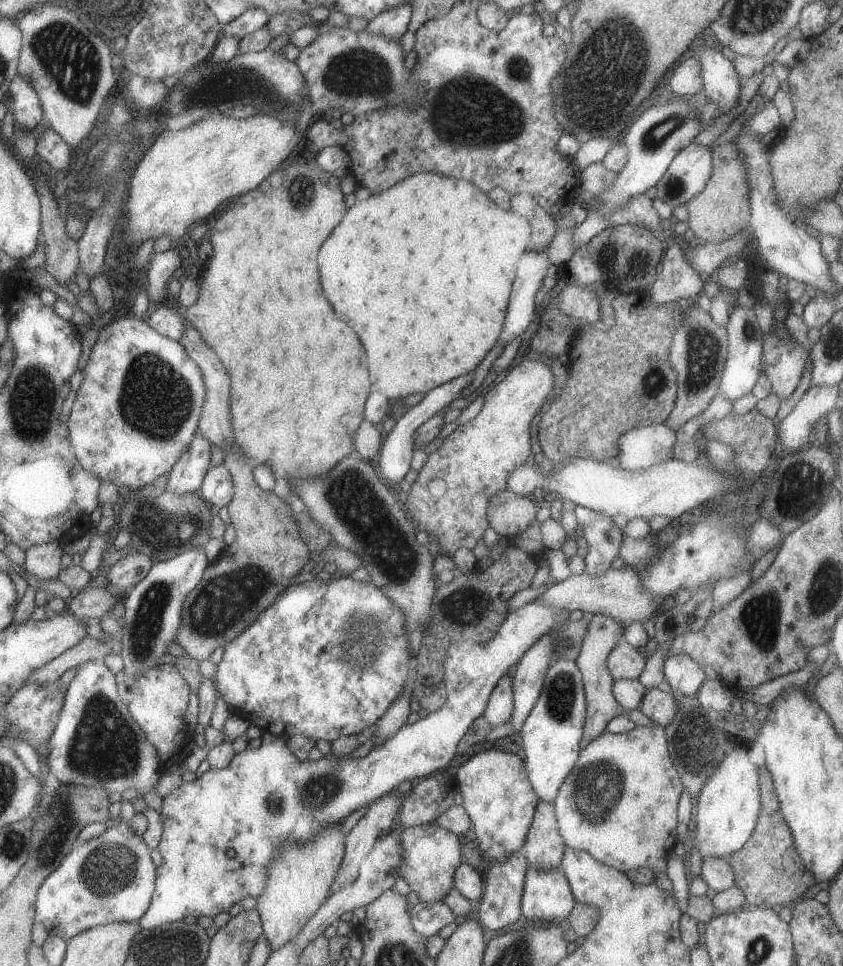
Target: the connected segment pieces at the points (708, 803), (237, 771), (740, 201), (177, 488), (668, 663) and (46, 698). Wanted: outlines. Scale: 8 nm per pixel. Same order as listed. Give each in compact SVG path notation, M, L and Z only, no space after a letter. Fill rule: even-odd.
M734 745L731 751L723 756L716 770L706 779L702 790L696 800L696 830L694 835L696 842L690 842L690 846L696 846L700 850L702 859L709 856L727 858L733 852L740 850L741 846L752 836L757 825L761 806L761 792L759 781L759 768L748 757L748 748Z
M536 600L506 615L502 626L488 642L460 641L447 644L444 662L448 693L446 702L425 718L402 725L396 734L375 746L362 758L351 759L330 753L317 761L301 761L286 745L286 738L265 732L258 749L240 751L223 769L211 768L197 779L183 782L163 798L160 807L163 833L158 848L163 863L157 867L155 891L150 906L144 916L137 920L141 930L153 929L170 921L182 921L187 916L215 917L220 912L228 912L247 896L257 899L266 888L268 867L272 859L289 841L294 846L310 845L321 829L342 823L352 812L396 790L404 780L415 783L436 771L446 769L456 756L459 742L470 725L483 715L500 678L514 668L541 634L548 632L556 621L568 620L569 614L567 610L543 605ZM230 848L237 852L234 858L226 855Z
M734 143L714 147L711 178L686 204L689 210L689 236L700 244L721 243L748 227L751 215L749 186L741 154Z
M196 432L188 450L169 472L167 490L175 495L199 493L203 478L210 465L212 444Z
M686 653L670 655L663 664L666 684L685 695L696 695L707 679L704 669Z
M59 680L49 683L26 683L9 698L5 705L4 716L10 725L16 726L20 732L19 738L37 750L45 742L48 743L55 732L58 719L63 711L66 691L60 688Z

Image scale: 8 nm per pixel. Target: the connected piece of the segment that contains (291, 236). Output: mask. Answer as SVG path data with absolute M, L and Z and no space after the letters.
M307 162L291 163L285 170L276 169L272 171L253 191L241 194L238 201L230 210L226 210L212 226L207 239L210 239L214 248L213 256L206 262L202 269L199 293L200 296L196 304L190 308L183 308L183 316L190 321L196 330L202 335L204 342L216 350L220 356L222 364L228 370L228 376L238 392L230 394L230 410L232 430L235 434L235 442L243 451L244 456L254 464L267 465L272 469L276 480L299 481L304 479L315 479L328 474L344 457L356 456L355 432L364 422L366 400L370 396L370 378L368 378L368 358L364 352L362 342L358 340L356 332L350 330L348 324L340 322L328 304L322 284L320 284L320 274L318 274L318 250L322 242L332 234L336 224L346 214L346 203L344 203L344 193L340 189L340 181L332 174L327 173L320 167L309 166Z

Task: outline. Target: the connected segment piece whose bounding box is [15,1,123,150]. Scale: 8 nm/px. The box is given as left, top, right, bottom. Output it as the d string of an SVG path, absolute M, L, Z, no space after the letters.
M56 1L27 11L15 21L23 34L18 72L29 83L31 82L37 92L44 116L50 126L72 150L78 150L82 140L86 140L86 136L94 128L98 112L106 102L108 94L114 92L123 77L121 72L112 67L114 56L112 44L91 32L72 10L68 10L66 6L58 6Z

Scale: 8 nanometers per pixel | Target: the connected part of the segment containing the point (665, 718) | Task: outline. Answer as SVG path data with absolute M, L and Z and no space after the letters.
M664 688L646 689L639 708L654 723L665 726L676 712L675 698Z

